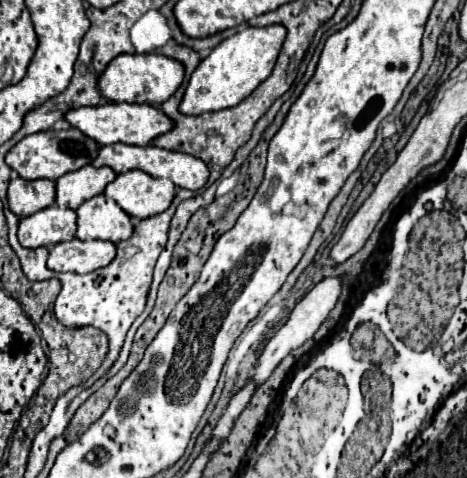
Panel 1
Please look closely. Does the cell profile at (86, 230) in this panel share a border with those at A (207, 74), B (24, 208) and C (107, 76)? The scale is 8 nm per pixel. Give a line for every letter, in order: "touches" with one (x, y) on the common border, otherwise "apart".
A: apart
B: apart
C: apart

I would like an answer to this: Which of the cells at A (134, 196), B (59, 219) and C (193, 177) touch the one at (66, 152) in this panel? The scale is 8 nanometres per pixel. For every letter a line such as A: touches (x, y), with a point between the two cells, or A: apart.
A: apart
B: apart
C: touches (97, 155)

